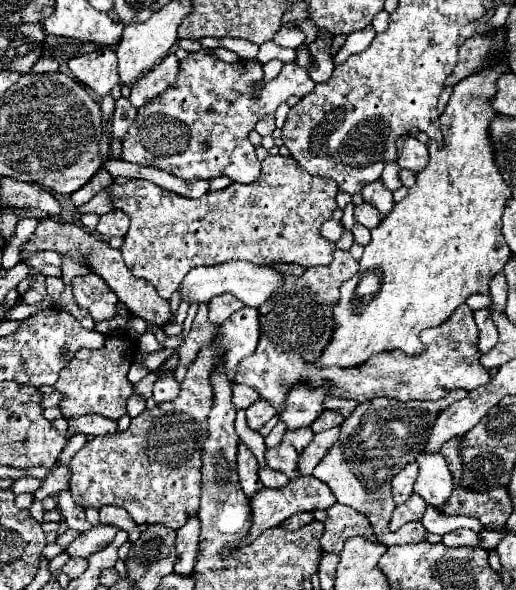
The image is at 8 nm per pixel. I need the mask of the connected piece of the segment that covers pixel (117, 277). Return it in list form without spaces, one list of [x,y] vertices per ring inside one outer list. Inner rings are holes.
[[[46,218],[46,220],[38,220],[38,226],[36,226],[36,232],[20,246],[20,260],[26,262],[28,258],[32,258],[38,250],[56,250],[76,262],[84,262],[92,272],[96,272],[100,278],[104,278],[104,282],[112,288],[112,292],[118,296],[120,302],[126,304],[126,308],[144,318],[146,322],[152,322],[152,324],[166,324],[170,322],[170,304],[168,300],[160,298],[154,290],[154,286],[142,278],[136,278],[128,266],[124,266],[124,260],[122,260],[122,254],[120,250],[112,248],[106,240],[100,240],[98,236],[86,232],[84,228],[76,226],[76,224],[66,224],[66,222],[56,222],[52,218]]]

